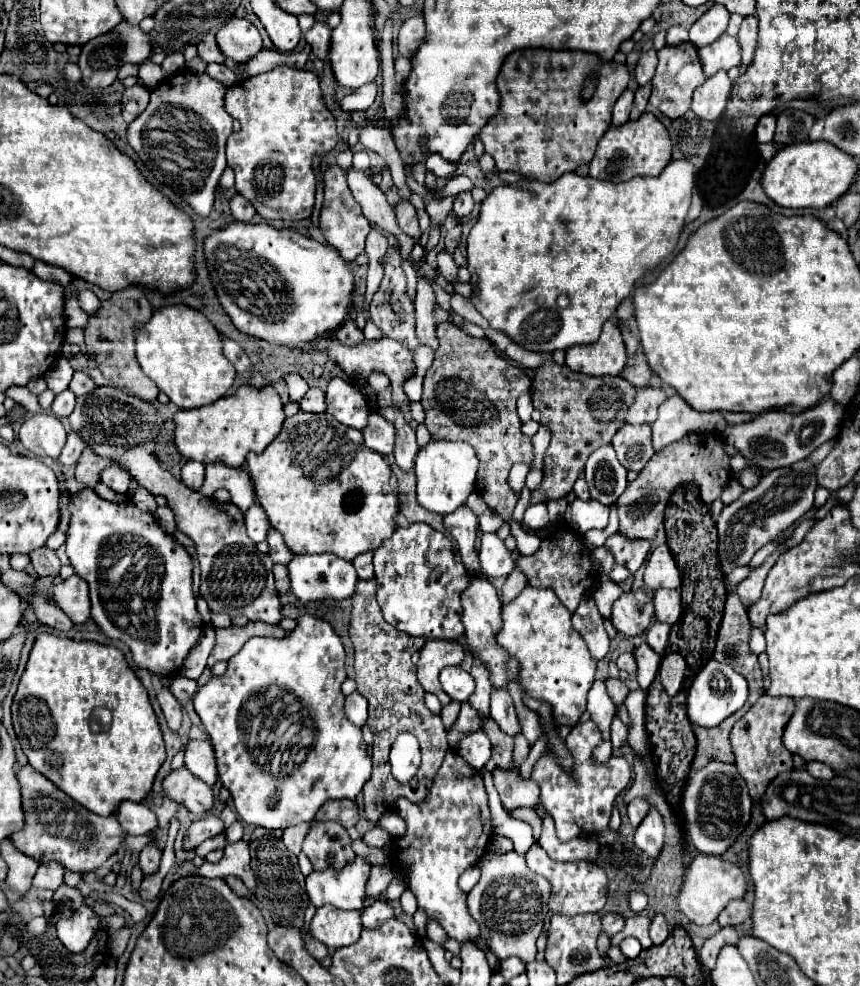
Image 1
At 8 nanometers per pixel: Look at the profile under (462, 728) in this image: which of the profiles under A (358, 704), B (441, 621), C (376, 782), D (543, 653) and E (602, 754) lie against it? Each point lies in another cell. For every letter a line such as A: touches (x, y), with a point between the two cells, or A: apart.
A: apart
B: apart
C: touches (447, 740)
D: apart
E: apart

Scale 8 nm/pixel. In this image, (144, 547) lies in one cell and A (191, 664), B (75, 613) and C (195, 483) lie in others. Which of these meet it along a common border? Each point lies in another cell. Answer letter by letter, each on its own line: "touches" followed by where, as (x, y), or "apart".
A: touches (190, 651)
B: touches (88, 592)
C: apart

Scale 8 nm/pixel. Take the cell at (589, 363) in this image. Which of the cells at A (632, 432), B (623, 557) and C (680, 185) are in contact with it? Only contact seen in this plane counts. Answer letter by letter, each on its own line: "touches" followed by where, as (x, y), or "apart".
A: apart
B: apart
C: touches (593, 341)

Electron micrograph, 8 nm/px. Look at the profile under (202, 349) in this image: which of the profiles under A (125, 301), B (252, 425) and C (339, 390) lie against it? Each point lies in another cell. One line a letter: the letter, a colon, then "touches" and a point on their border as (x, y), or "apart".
A: touches (136, 356)
B: touches (204, 404)
C: apart

